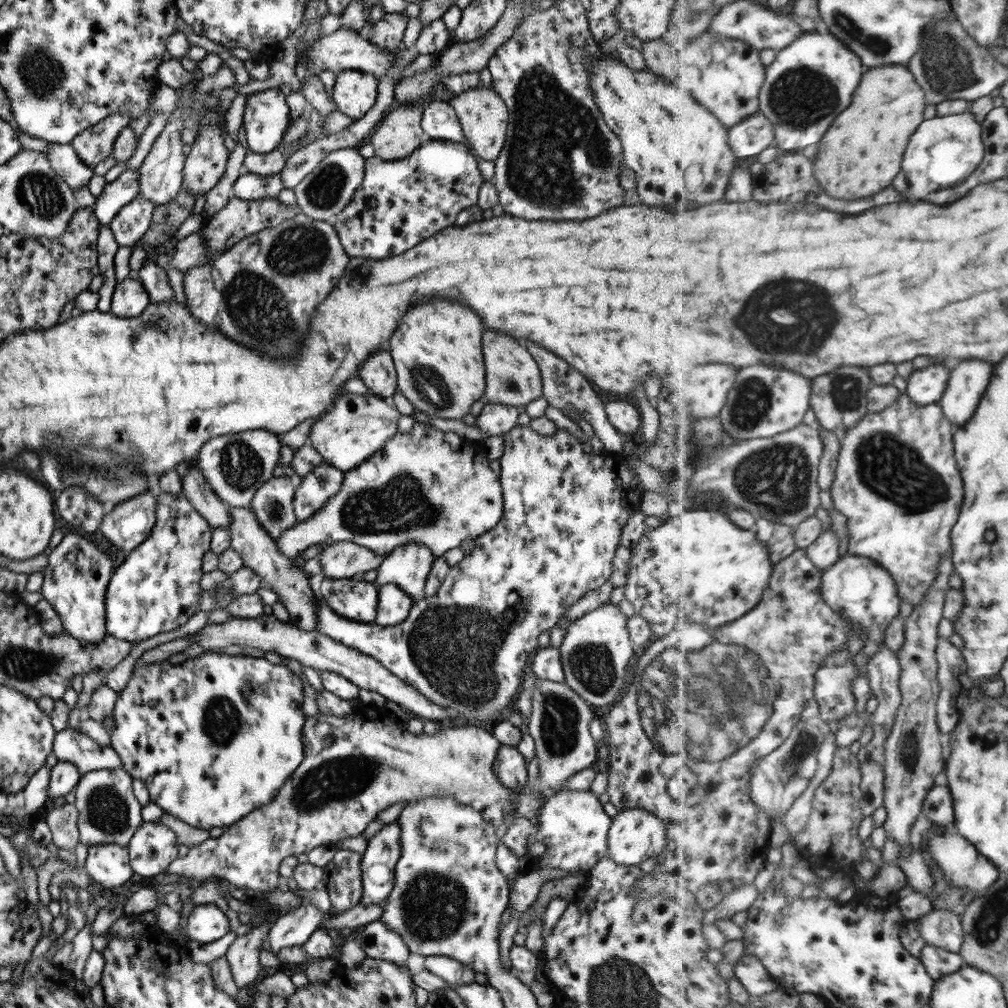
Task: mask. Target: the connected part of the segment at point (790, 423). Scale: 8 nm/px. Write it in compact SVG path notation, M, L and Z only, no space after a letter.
M751 366L739 372L728 403L720 414L731 441L769 438L787 434L803 426L805 412L812 408L812 380L789 370L775 370L769 366Z

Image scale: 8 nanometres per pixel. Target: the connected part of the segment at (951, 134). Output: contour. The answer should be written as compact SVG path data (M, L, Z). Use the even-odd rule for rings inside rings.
M971 113L953 114L925 120L905 152L905 172L897 176L895 188L909 200L925 200L929 194L963 184L984 162L987 148L982 136L983 124Z

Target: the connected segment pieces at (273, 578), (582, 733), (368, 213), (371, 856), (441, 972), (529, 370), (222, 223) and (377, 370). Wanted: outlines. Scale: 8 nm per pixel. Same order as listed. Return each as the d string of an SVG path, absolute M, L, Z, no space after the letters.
M249 506L245 508L230 507L230 547L242 558L242 566L254 572L263 586L271 586L271 590L279 597L278 602L287 611L286 624L299 630L311 632L316 630L317 609L316 598L309 585L305 572L294 567L294 559L285 558L276 547L274 540L259 526Z
M534 677L531 708L524 727L534 740L534 756L538 762L539 783L554 792L561 791L565 779L597 760L595 741L589 734L589 721L595 717L589 705L565 682Z
M423 139L413 152L401 157L401 160L385 161L376 156L365 159L362 181L353 192L351 200L336 214L332 224L345 254L349 257L381 260L409 250L424 238L453 224L458 212L476 204L477 191L484 182L469 152L470 147L465 142Z
M394 821L385 824L366 842L365 852L360 856L362 895L359 903L381 903L391 892L393 868L400 856L399 836L399 828Z
M448 956L425 957L424 968L442 978L449 986L466 985L473 982L472 968L458 963Z
M485 332L481 336L481 344L483 344L481 348L485 362L483 397L487 402L510 407L525 406L528 402L542 396L539 366L525 348L521 348L517 342L497 332Z
M235 196L229 198L225 206L211 216L202 216L202 243L204 244L204 256L214 260L223 251L231 248L238 240L244 236L255 234L264 228L277 226L282 220L287 220L295 216L294 205L284 205L277 198L243 200Z
M388 351L373 353L357 368L357 376L374 396L388 400L396 392L396 373Z

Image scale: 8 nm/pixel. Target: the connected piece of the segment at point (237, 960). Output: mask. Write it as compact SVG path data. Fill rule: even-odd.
M263 922L255 928L250 928L247 934L237 936L227 947L224 957L229 963L232 981L239 988L251 990L255 986L261 966L257 957L261 948L261 941L267 936L271 922Z

